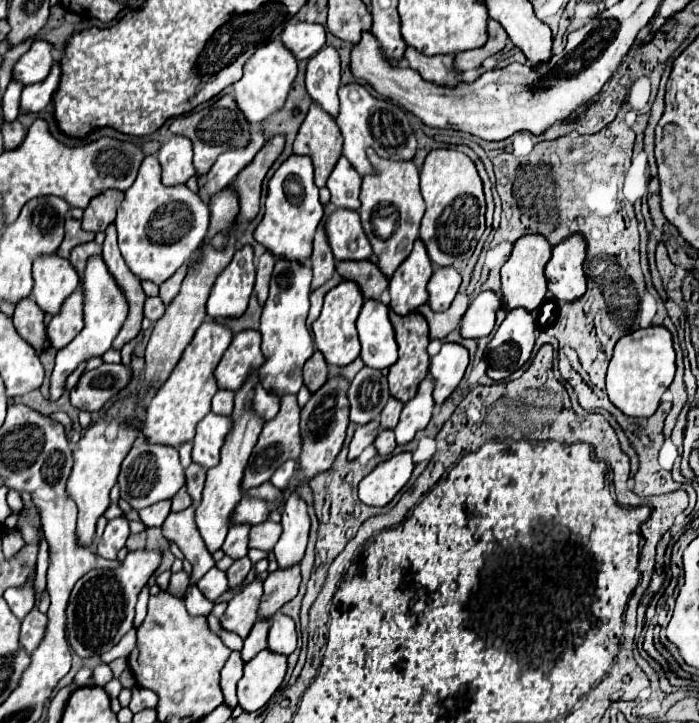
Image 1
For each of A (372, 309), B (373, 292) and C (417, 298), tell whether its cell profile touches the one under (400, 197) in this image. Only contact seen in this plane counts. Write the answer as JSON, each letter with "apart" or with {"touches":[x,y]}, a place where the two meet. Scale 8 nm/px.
{"A":"apart","B":{"touches":[381,269]},"C":{"touches":[405,258]}}

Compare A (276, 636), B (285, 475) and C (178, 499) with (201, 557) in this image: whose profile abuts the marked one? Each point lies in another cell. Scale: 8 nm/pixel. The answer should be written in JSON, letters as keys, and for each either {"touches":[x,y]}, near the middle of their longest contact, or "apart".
{"A":"apart","B":"apart","C":{"touches":[182,509]}}

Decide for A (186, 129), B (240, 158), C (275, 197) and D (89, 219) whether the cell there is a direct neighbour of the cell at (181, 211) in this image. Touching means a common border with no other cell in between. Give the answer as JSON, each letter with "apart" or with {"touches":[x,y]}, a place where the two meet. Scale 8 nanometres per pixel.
{"A":"apart","B":{"touches":[202,199]},"C":"apart","D":{"touches":[118,206]}}

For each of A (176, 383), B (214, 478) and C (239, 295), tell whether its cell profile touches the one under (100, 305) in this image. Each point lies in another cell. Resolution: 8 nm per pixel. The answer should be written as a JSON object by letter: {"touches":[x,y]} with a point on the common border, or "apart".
{"A":"apart","B":"apart","C":"apart"}

